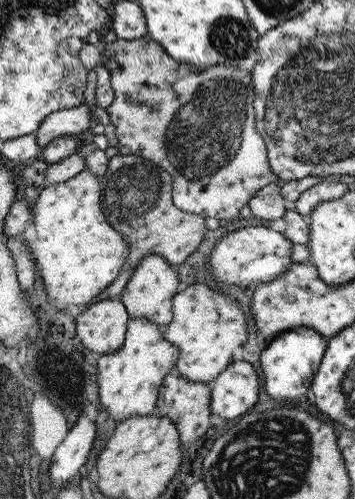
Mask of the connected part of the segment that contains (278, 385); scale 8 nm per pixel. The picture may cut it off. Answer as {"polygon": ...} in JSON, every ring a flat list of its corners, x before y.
{"polygon":[[305,326,292,327,269,340,260,353,260,366,265,377,265,393,277,401,291,401,295,397,309,394,326,342,327,339,320,333]]}

